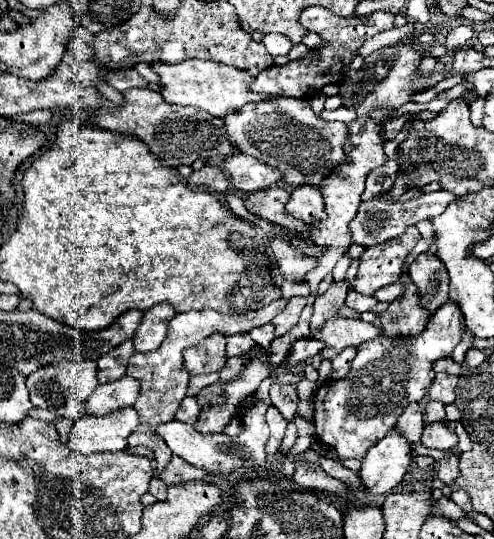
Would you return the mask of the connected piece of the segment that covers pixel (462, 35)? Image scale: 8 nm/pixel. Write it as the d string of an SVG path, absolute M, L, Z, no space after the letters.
M462 25L462 27L452 29L452 31L446 35L444 45L448 45L448 47L466 47L466 45L470 43L470 39L472 39L472 27Z

